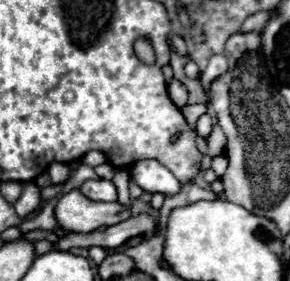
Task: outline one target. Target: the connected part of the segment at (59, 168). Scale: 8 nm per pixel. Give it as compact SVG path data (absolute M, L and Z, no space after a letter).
M54 161L54 163L48 165L48 173L52 177L52 183L64 183L68 179L68 175L70 175L70 169L68 169L68 165Z

